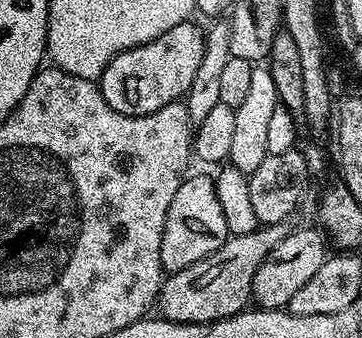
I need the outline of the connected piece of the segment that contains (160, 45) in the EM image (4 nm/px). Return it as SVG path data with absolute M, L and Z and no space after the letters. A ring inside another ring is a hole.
M188 20L169 28L157 40L141 44L132 50L122 50L97 79L99 91L105 96L109 108L130 118L145 116L165 108L165 104L182 99L193 84L193 76L205 56L204 27L194 26Z

